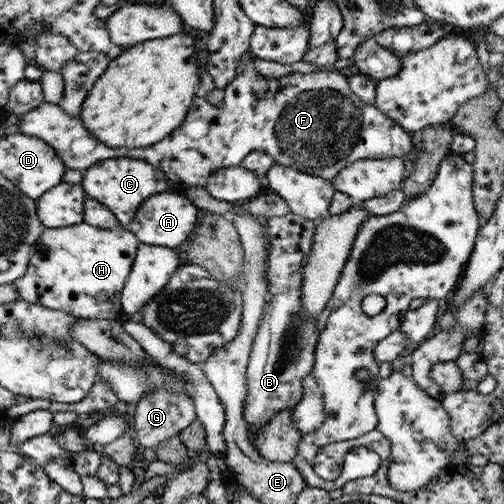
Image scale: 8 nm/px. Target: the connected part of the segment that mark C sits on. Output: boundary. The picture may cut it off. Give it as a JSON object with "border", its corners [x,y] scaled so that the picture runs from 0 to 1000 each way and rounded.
{"border":[[[242,310],[185,325],[167,339],[161,367],[171,389],[206,405],[242,446],[252,446],[266,437],[268,419],[282,401],[294,397],[302,385],[333,379],[339,363],[333,363],[333,351],[321,335],[294,325],[294,319]]]}

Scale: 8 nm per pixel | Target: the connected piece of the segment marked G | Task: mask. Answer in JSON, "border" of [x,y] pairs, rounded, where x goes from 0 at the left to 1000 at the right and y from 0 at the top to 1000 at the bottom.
{"border":[[[331,772],[302,778],[262,810],[266,869],[280,881],[280,891],[298,903],[317,877],[335,873],[381,843],[391,831],[387,812],[385,794],[367,784],[347,786],[333,780]]]}

